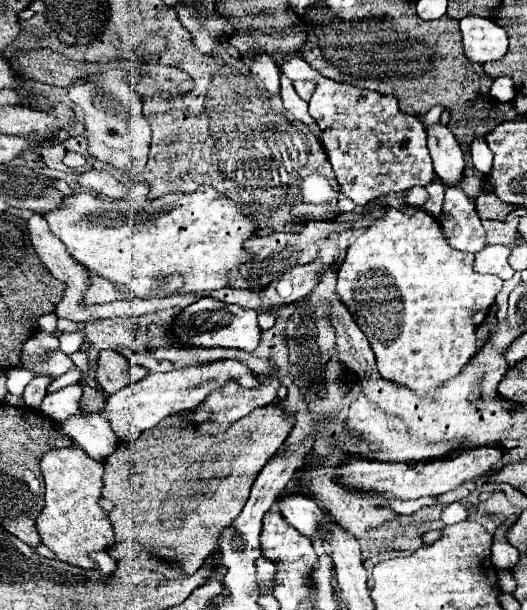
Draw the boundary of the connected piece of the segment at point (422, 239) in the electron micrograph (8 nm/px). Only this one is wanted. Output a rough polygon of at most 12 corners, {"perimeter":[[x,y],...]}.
{"perimeter":[[422,209],[350,245],[338,297],[382,379],[428,395],[476,355],[502,279]]}

